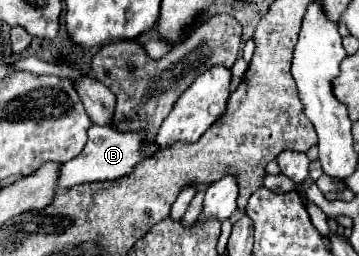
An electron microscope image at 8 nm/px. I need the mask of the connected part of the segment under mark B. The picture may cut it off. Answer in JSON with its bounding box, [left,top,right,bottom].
[58,126,160,188]

